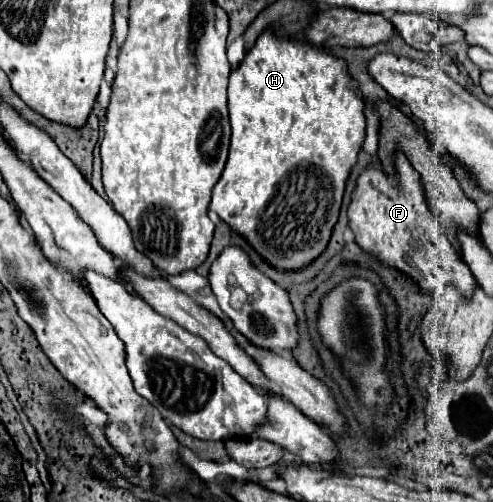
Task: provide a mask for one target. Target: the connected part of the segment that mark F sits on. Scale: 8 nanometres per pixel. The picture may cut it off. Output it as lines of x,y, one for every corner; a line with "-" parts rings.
397,153
395,167
397,175
391,177
385,175
379,165
371,165
357,179
353,201
349,205
349,225
357,245
385,267
401,271
411,281
415,281
419,293
441,295
443,287
455,285
459,293
469,299
477,283
449,239
441,235
439,223
431,217
423,197
419,173
415,173
403,153

